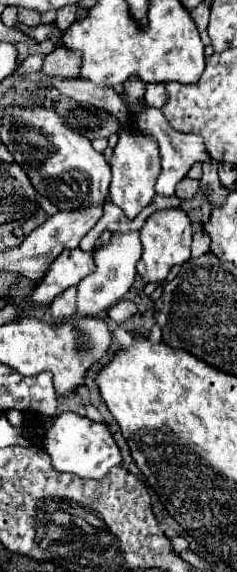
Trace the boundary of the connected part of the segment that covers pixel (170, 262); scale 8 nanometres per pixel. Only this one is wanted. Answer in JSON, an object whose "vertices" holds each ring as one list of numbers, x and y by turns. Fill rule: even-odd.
{"vertices":[[158,210,154,212,140,230,142,238,142,258,138,262,138,274,146,284,164,282,170,268,176,264,184,264,190,258,190,242,192,242,192,226,184,210]]}

